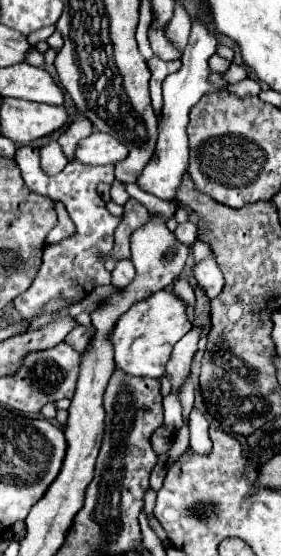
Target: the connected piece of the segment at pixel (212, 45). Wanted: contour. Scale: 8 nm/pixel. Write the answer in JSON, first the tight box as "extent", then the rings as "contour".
{"extent":[138,22,218,200],"contour":[[[202,22],[192,24],[188,46],[182,54],[182,67],[179,71],[170,74],[162,83],[163,107],[160,126],[158,126],[158,144],[156,154],[150,160],[150,164],[144,168],[142,176],[138,178],[138,186],[162,200],[172,200],[176,196],[176,188],[180,184],[182,174],[188,168],[188,112],[190,108],[208,92],[216,92],[218,88],[208,80],[210,68],[208,58],[216,52],[216,38],[208,32],[208,28]]]}

